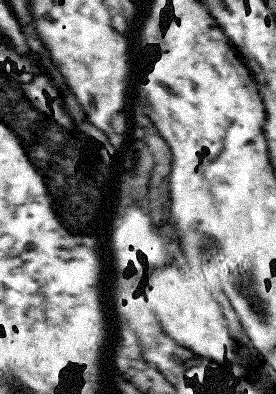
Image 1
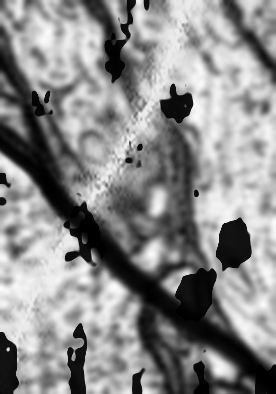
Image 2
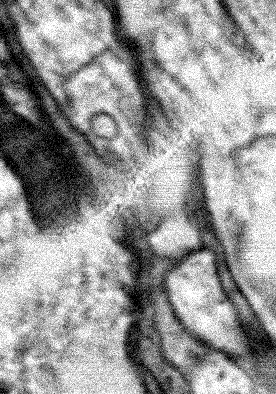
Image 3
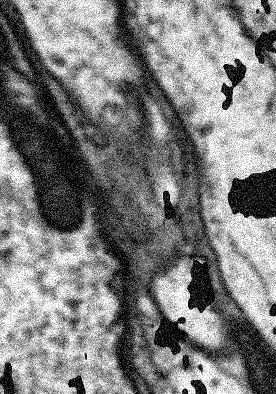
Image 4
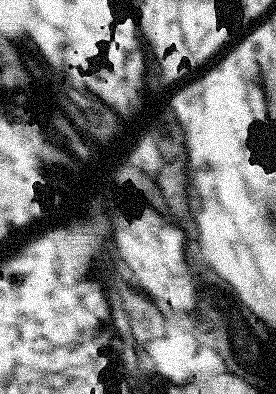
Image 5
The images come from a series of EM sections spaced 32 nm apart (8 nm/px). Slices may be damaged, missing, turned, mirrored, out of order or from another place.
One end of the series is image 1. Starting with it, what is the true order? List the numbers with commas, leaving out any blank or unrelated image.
1, 3, 2, 4, 5

